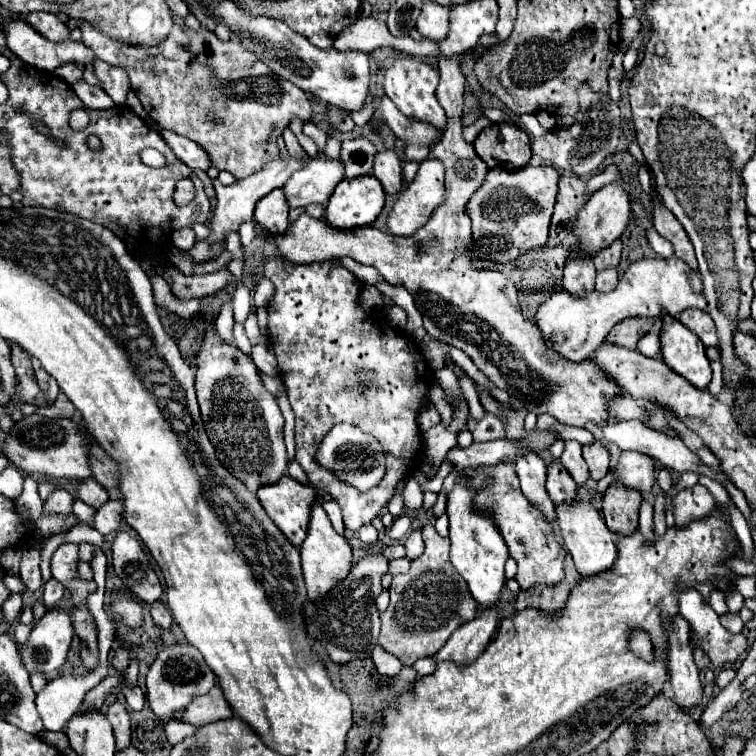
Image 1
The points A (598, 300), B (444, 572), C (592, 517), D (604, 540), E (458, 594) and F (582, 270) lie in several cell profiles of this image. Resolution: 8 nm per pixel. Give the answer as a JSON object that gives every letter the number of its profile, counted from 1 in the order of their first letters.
{"A":1,"B":2,"C":3,"D":3,"E":2,"F":4}

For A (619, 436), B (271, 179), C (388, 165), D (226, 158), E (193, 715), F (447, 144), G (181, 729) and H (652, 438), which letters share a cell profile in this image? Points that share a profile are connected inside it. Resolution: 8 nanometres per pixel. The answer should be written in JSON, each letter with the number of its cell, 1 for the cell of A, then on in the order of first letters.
{"A":1,"B":2,"C":3,"D":4,"E":5,"F":6,"G":7,"H":1}

